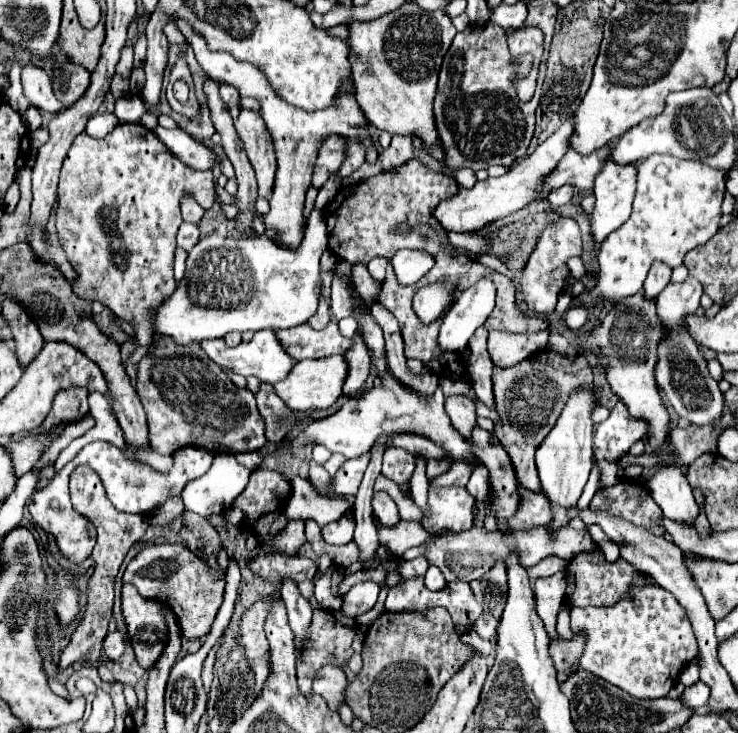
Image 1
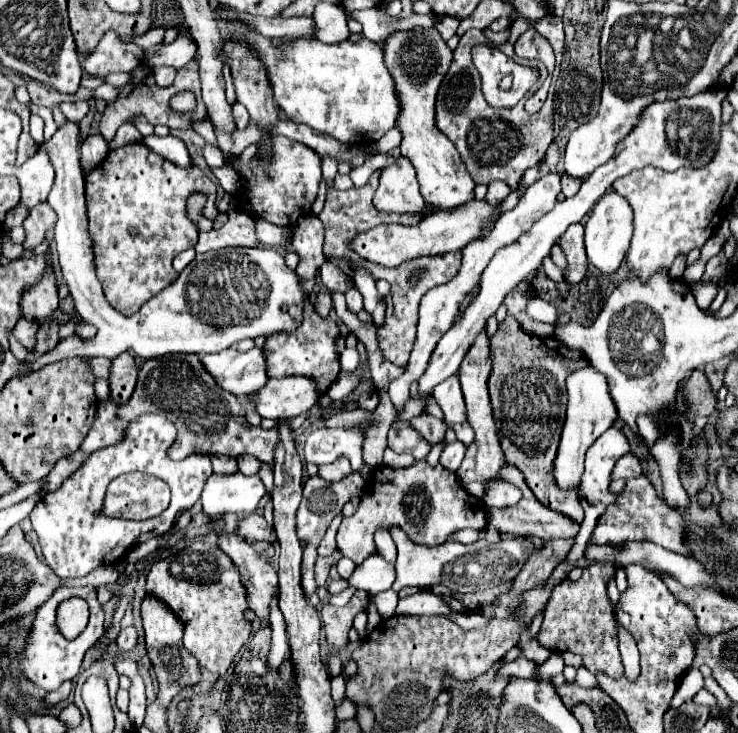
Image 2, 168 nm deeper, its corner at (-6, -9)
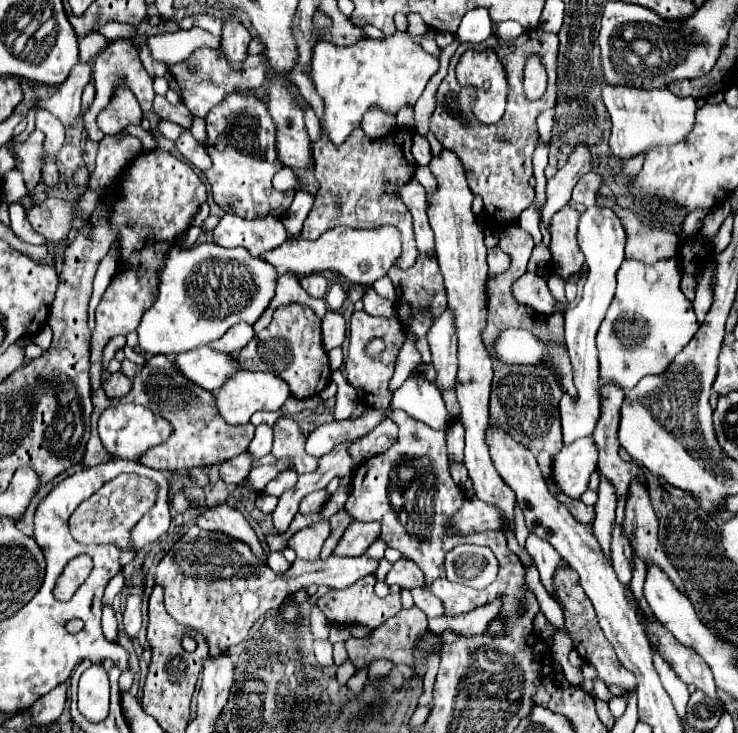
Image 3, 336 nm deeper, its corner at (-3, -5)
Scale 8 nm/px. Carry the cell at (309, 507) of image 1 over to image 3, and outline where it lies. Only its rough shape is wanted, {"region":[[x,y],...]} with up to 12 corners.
{"region":[[260,494],[256,507],[265,514],[273,513],[278,498]]}

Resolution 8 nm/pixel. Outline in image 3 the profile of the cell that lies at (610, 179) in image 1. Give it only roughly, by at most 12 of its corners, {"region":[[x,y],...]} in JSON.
{"region":[[589,207],[577,241],[587,261],[581,301],[565,311],[577,397],[563,393],[563,443],[601,415],[595,333],[625,259],[625,229]]}

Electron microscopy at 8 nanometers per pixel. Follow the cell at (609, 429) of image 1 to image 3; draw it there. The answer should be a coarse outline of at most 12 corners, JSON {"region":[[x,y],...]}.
{"region":[[591,437],[565,445],[553,479],[573,499],[597,469]]}

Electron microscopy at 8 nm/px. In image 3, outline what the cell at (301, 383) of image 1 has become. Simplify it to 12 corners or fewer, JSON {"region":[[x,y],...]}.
{"region":[[239,371],[215,393],[221,417],[249,423],[279,411],[289,385],[273,373]]}

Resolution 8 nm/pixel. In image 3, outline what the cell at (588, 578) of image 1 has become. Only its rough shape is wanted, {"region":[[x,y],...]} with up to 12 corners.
{"region":[[557,567],[553,585],[575,651],[599,679],[635,687],[597,625],[573,569]]}

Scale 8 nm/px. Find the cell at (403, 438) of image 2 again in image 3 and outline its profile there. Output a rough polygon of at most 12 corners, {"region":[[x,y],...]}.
{"region":[[385,419],[363,441],[349,445],[357,461],[387,451],[397,425]]}

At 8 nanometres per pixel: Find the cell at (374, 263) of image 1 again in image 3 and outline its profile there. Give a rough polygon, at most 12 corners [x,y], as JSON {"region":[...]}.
{"region":[[385,275],[373,283],[373,289],[395,301],[395,287]]}

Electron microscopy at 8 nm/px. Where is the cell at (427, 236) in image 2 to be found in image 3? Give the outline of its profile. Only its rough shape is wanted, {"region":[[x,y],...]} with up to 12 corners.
{"region":[[333,227],[261,257],[283,273],[337,269],[373,285],[401,257],[401,233]]}

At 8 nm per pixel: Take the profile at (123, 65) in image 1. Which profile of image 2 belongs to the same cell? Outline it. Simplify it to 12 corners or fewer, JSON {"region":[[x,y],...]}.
{"region":[[106,31],[82,59],[88,75],[130,73],[144,51]]}

